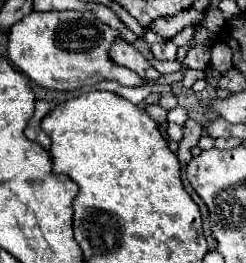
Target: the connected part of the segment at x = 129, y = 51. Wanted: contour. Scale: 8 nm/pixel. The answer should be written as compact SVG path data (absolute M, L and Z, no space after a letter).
M116 42L110 50L110 58L120 64L130 68L132 72L136 72L142 80L146 80L146 84L154 84L160 78L160 72L156 72L150 62L128 42Z

